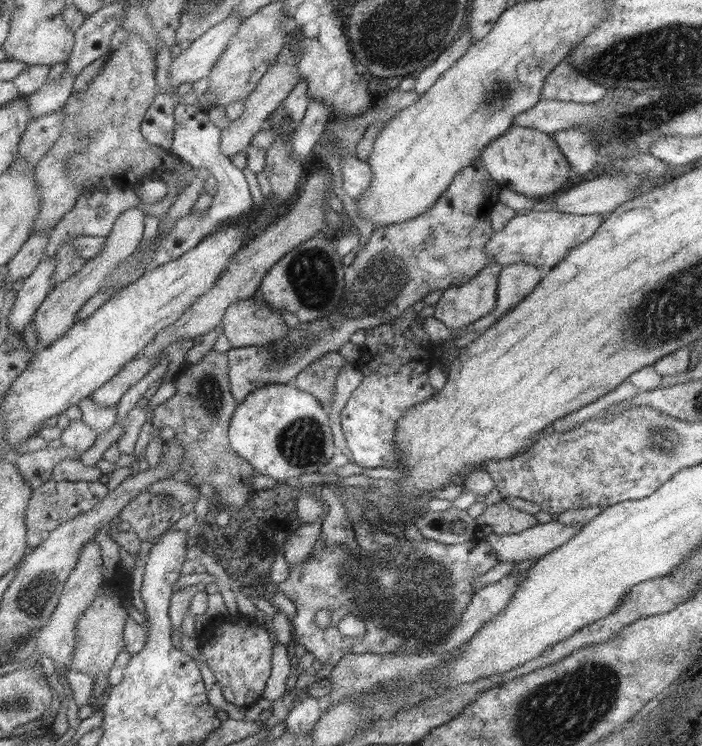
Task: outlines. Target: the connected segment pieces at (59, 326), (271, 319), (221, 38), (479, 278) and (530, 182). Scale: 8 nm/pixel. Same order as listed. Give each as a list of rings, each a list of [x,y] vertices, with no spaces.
[[[137,208],[124,210],[114,221],[112,230],[106,237],[104,250],[94,258],[87,260],[86,266],[80,272],[73,274],[68,280],[57,284],[50,290],[32,316],[38,350],[57,341],[64,332],[73,326],[76,321],[76,312],[89,298],[97,294],[99,286],[104,283],[113,268],[117,268],[119,262],[125,261],[125,258],[137,250],[142,242],[143,234],[144,216],[141,210]]]
[[[255,297],[231,302],[224,310],[222,326],[232,347],[267,345],[286,338],[289,330],[280,311]]]
[[[229,14],[227,18],[214,24],[197,39],[191,41],[189,47],[181,51],[177,57],[172,57],[171,65],[167,69],[171,86],[177,88],[183,82],[192,83],[208,76],[217,57],[221,55],[243,19],[245,19],[243,16],[239,18]]]
[[[493,262],[473,279],[447,288],[433,305],[433,317],[443,322],[449,331],[459,331],[471,321],[495,308],[495,293],[500,266]]]
[[[511,125],[501,136],[481,149],[478,156],[487,171],[489,179],[498,182],[517,194],[539,200],[545,194],[561,190],[567,184],[571,168],[557,148],[551,135],[534,128]]]

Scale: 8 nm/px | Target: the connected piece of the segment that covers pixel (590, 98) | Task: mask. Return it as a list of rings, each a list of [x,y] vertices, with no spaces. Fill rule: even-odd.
[[[565,58],[556,64],[545,77],[541,89],[541,99],[595,103],[603,98],[606,90],[607,88],[603,84],[591,82],[591,78],[581,76]]]

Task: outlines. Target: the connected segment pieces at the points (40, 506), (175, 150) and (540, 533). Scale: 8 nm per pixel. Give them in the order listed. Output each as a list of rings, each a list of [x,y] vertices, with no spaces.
[[[49,478],[44,484],[33,489],[30,493],[27,509],[25,509],[27,552],[33,550],[33,548],[37,548],[59,524],[63,524],[63,522],[67,522],[67,520],[71,520],[71,518],[75,518],[75,516],[91,510],[101,499],[109,497],[107,486],[97,480],[92,482],[54,481]]]
[[[181,102],[175,104],[175,108],[173,108],[172,143],[169,151],[187,161],[192,168],[203,169],[211,174],[217,182],[217,189],[212,196],[211,204],[204,210],[204,214],[190,213],[163,227],[159,226],[162,240],[158,243],[155,255],[147,269],[153,269],[160,264],[177,259],[187,250],[194,248],[204,237],[213,235],[224,226],[235,224],[241,219],[245,220],[246,216],[249,217],[251,214],[254,204],[251,201],[243,172],[232,164],[229,157],[221,154],[219,135],[221,135],[221,130],[209,121],[204,110],[199,110],[192,104],[187,105]]]
[[[559,521],[537,523],[517,534],[495,534],[484,531],[482,537],[491,545],[497,563],[501,561],[517,564],[531,558],[541,558],[565,544],[568,538],[581,528],[579,523],[565,525]]]

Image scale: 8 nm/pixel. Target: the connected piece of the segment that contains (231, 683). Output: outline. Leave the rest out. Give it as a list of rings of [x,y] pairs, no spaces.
[[[243,618],[241,622],[223,622],[219,628],[209,628],[209,638],[207,632],[203,634],[203,641],[199,643],[201,658],[215,678],[219,687],[217,693],[228,704],[246,708],[261,699],[265,680],[271,672],[271,641],[267,635],[260,623],[251,622],[248,618]]]

